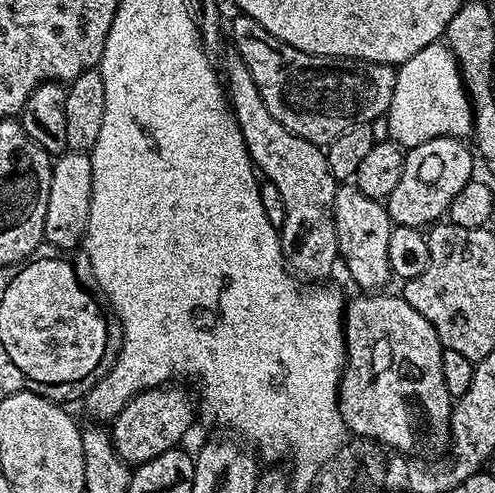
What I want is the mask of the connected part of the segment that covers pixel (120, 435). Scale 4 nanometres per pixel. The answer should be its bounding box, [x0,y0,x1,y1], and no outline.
[110,384,194,467]

